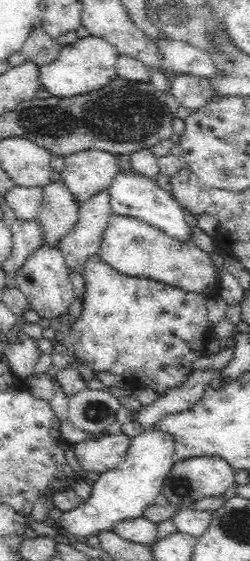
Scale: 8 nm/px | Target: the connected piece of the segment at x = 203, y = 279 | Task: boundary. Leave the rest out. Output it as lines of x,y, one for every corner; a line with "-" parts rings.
111,214
109,226
101,238
98,255
123,276
147,278
171,288
204,293
208,298
216,296
219,291
217,269
209,254
201,250
197,243
191,239
183,241
170,237
162,230
149,226
132,216

